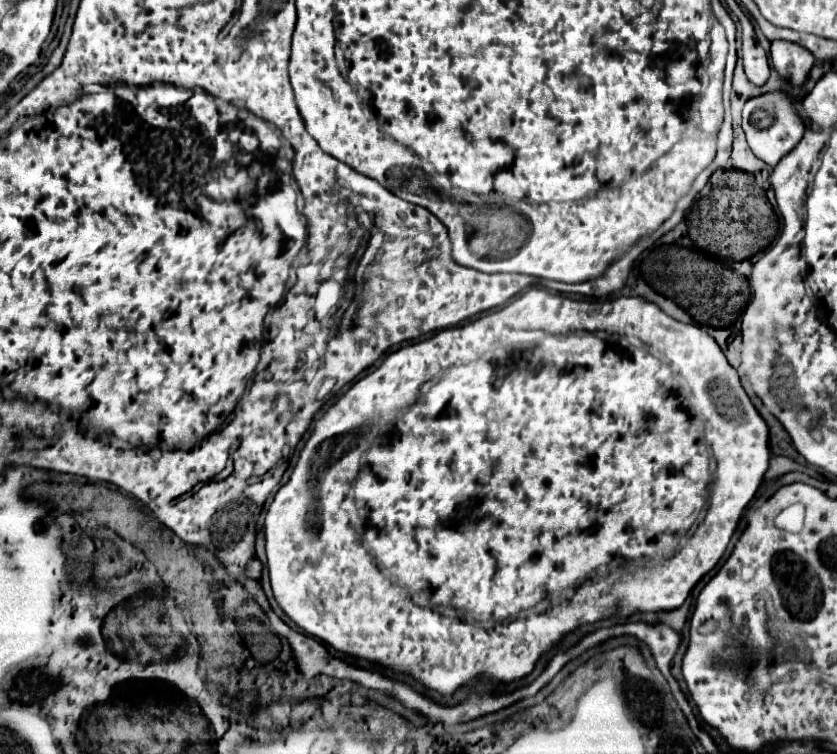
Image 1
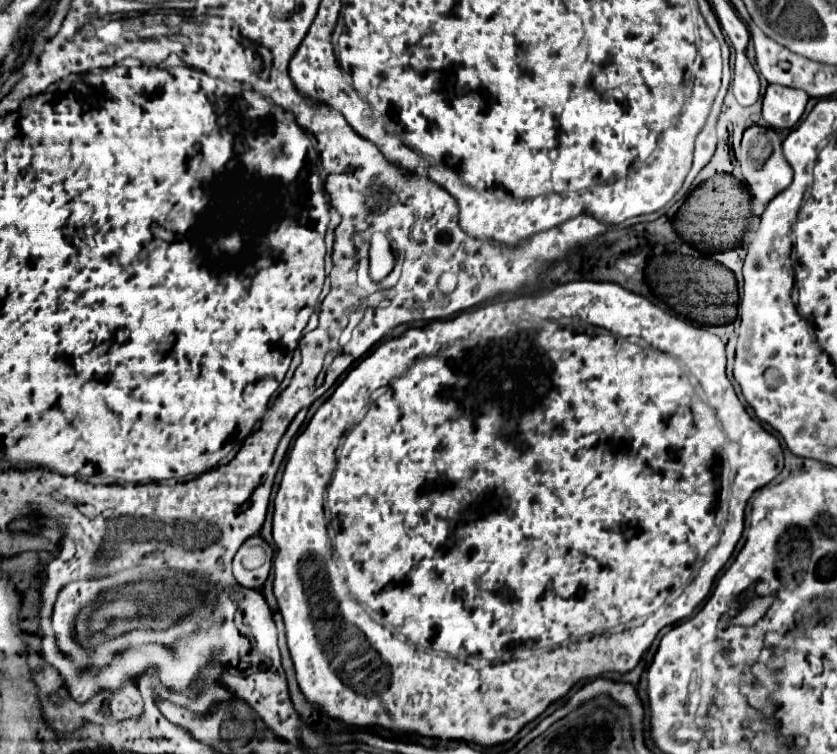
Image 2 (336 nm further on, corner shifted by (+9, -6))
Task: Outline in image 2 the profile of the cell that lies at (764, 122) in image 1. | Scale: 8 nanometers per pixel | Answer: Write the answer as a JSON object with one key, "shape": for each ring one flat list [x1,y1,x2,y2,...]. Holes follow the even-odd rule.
{"shape":[[751,126,743,134,741,142,741,152,739,152,739,166,745,178,745,184,751,192,751,196,761,202,769,204,779,192,783,192,791,180,793,180,793,170,787,164,783,152,781,152,781,136,773,128,763,128,763,126]]}

